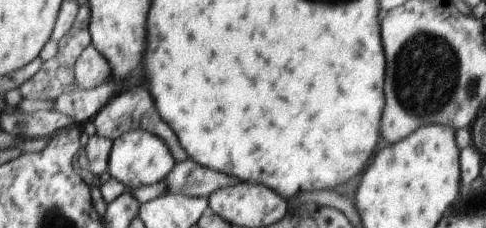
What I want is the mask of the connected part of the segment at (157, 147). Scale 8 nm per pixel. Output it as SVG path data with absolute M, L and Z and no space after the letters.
M137 128L113 140L113 143L109 161L110 177L124 183L129 190L158 183L166 179L176 167L176 159L170 147L160 137L148 131Z

